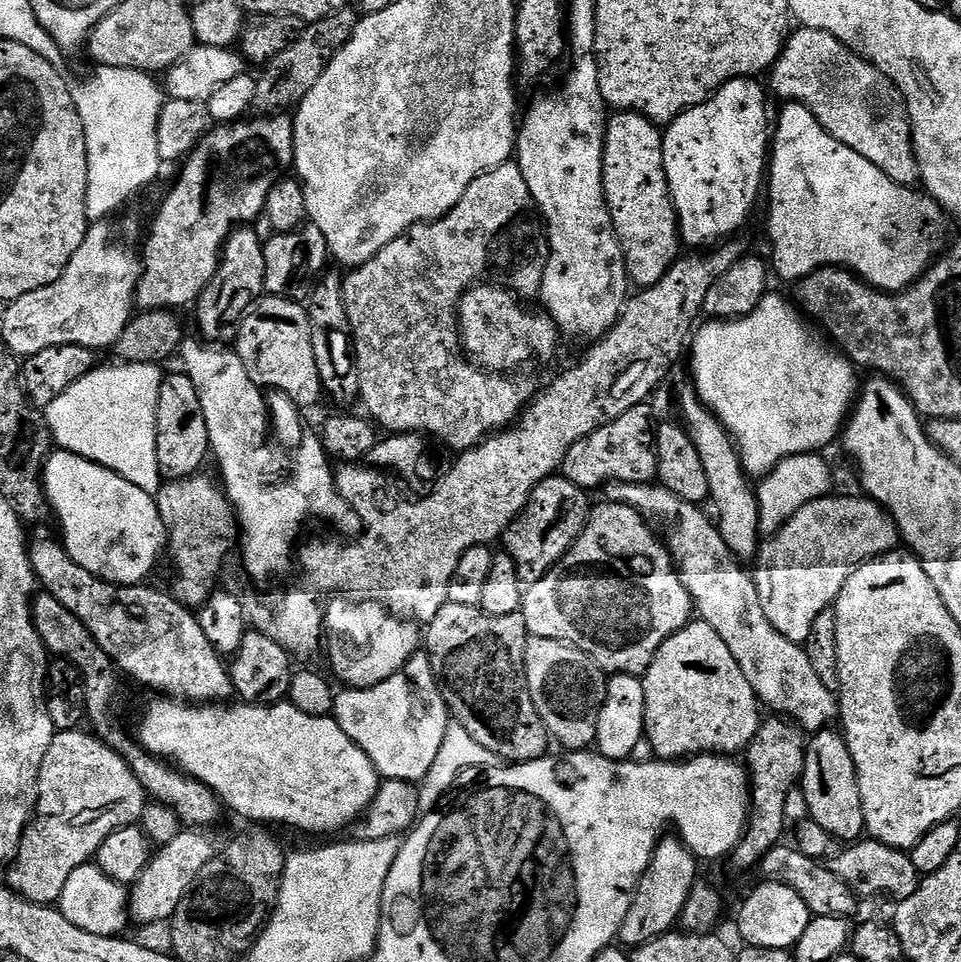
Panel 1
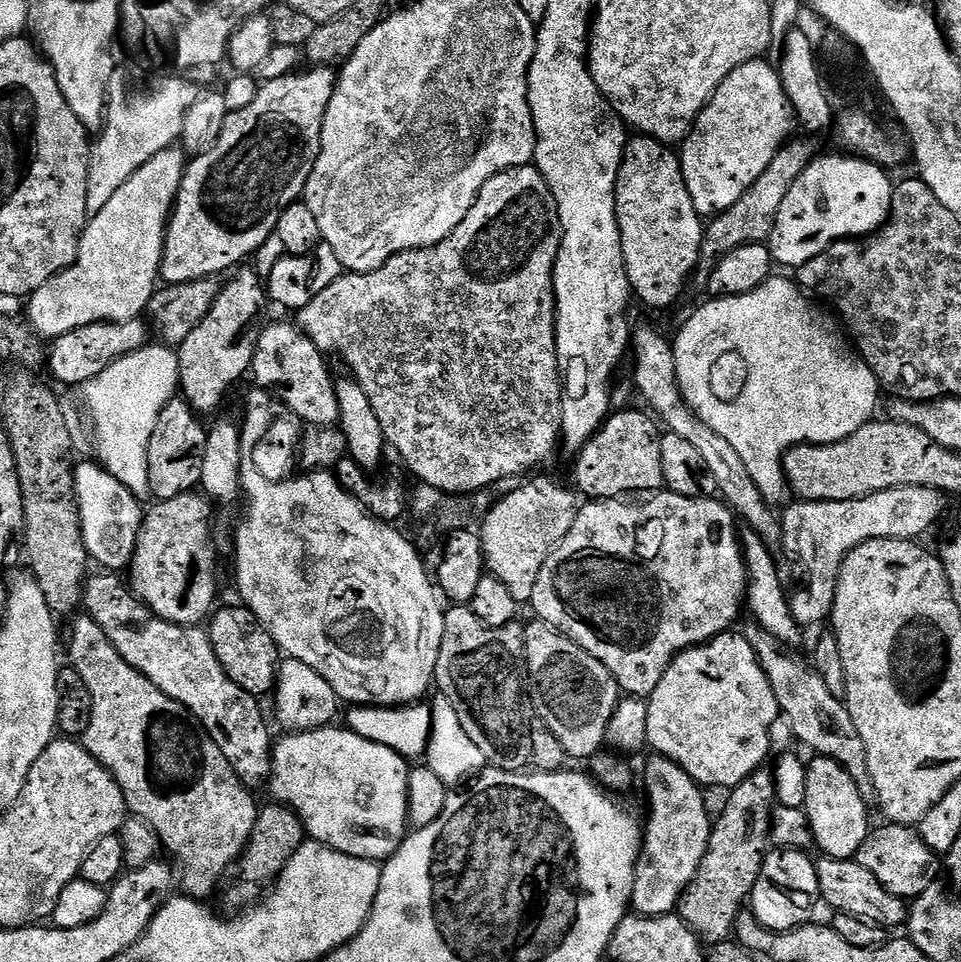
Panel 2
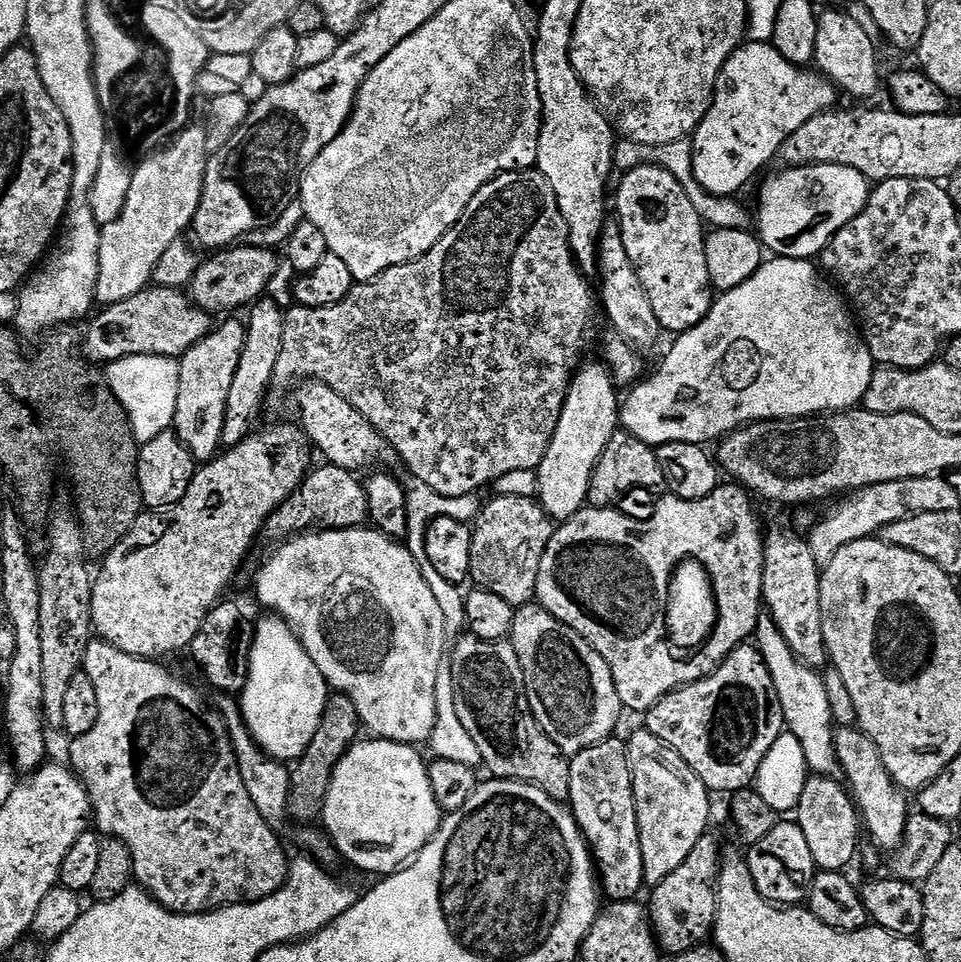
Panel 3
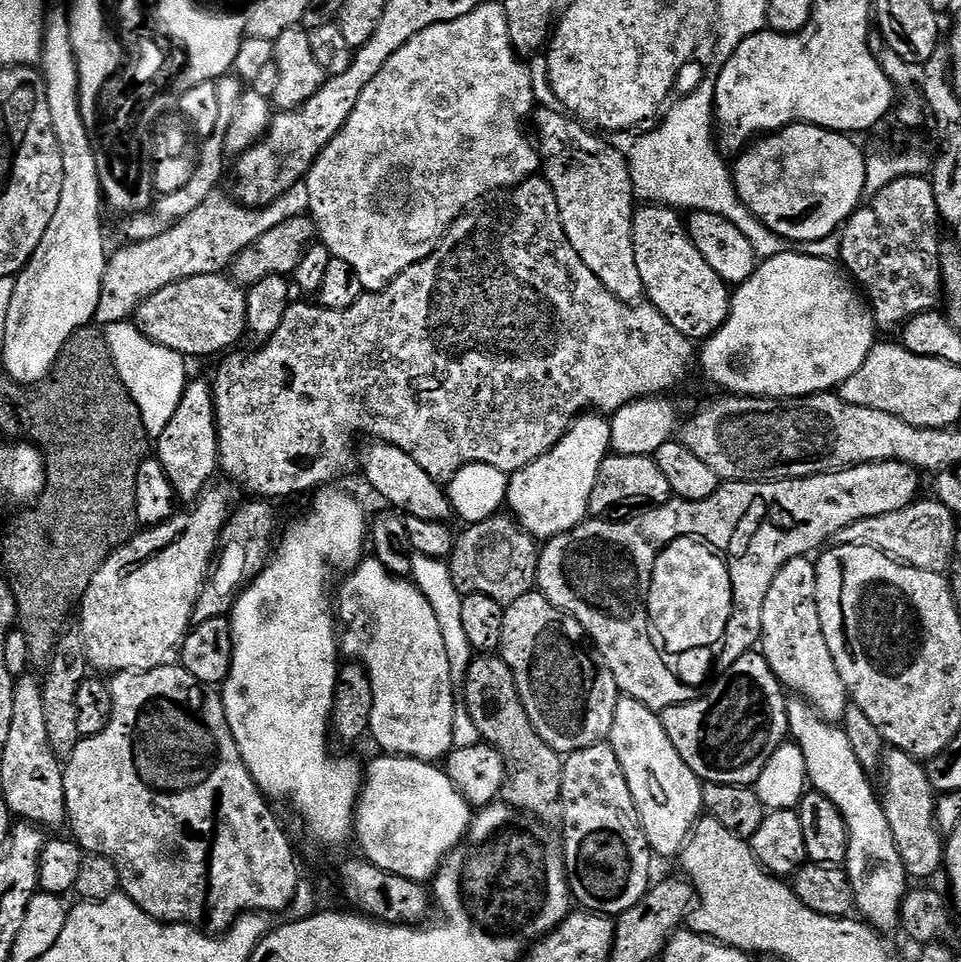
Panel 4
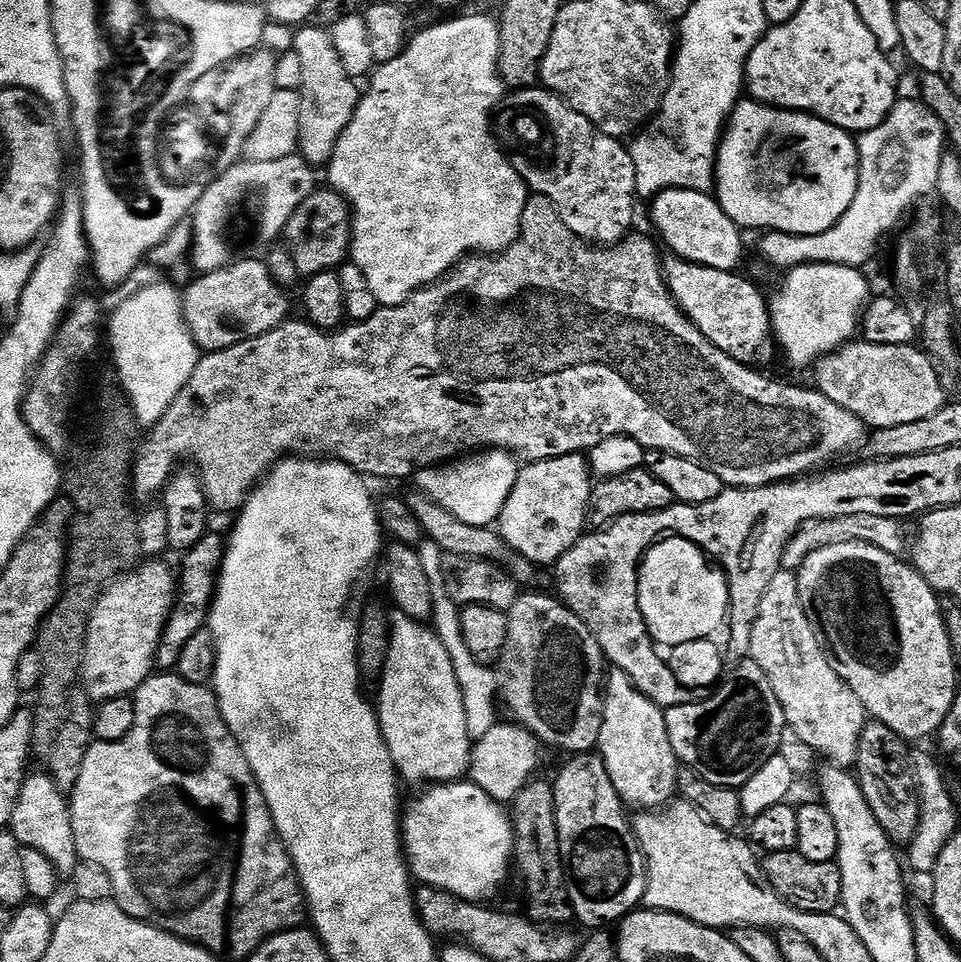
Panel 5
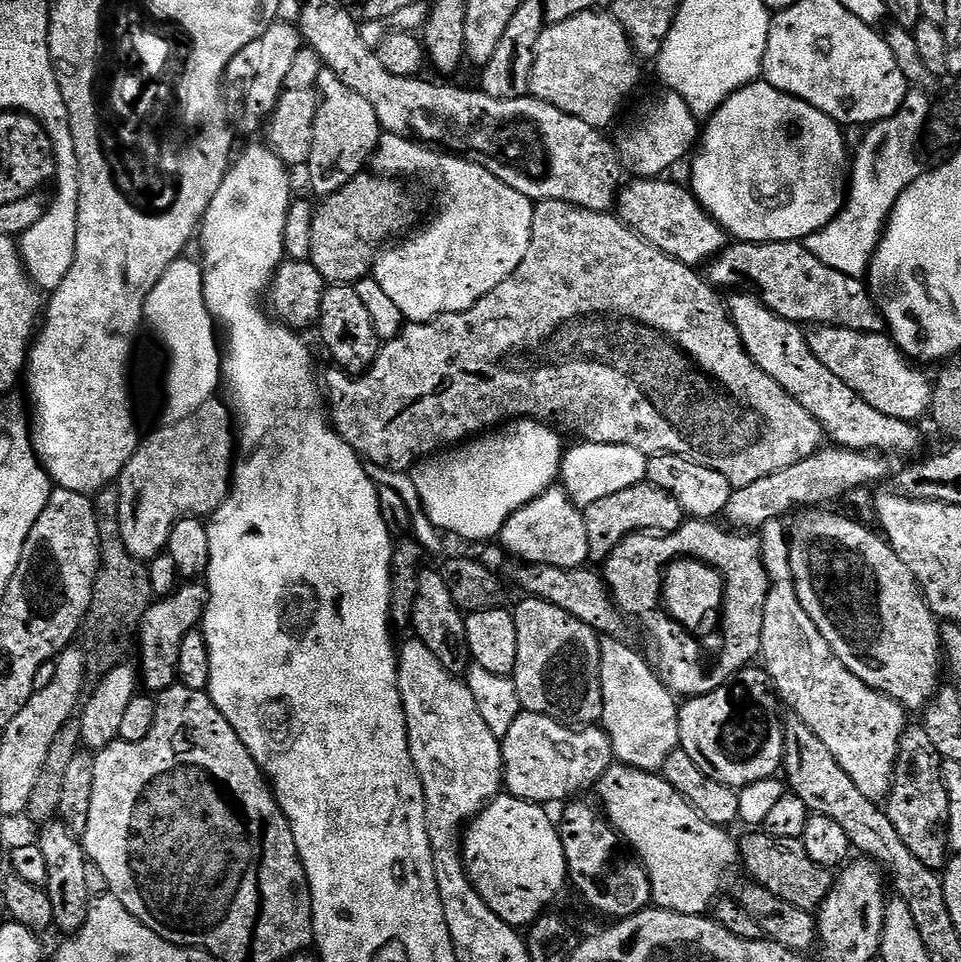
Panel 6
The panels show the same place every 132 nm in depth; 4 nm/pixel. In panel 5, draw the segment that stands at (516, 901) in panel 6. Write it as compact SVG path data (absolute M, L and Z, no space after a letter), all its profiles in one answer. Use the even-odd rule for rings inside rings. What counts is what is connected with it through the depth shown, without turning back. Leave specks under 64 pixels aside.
M453 782L450 784L432 784L425 787L421 796L416 796L412 801L407 801L406 807L402 812L402 852L405 852L406 863L410 869L411 875L415 877L421 885L438 888L442 892L449 892L463 900L473 902L488 902L492 895L503 886L508 880L508 867L511 869L514 864L514 853L516 850L516 832L512 828L512 817L509 809L497 802L494 798L490 798L490 794L486 794L486 790L482 790L478 785L471 782Z

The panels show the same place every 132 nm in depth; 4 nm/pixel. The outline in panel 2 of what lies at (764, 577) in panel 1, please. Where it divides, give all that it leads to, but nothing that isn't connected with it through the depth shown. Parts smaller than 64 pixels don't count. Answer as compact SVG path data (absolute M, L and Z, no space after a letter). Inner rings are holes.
M911 484L875 492L869 496L859 496L856 500L805 500L792 502L783 509L782 543L792 556L797 556L804 563L804 572L808 577L804 580L804 588L800 588L790 596L792 616L801 626L820 624L832 615L836 582L840 578L842 562L858 546L871 540L916 540L923 532L928 532L936 524L936 519L944 512L945 493L936 488L924 488L921 484Z

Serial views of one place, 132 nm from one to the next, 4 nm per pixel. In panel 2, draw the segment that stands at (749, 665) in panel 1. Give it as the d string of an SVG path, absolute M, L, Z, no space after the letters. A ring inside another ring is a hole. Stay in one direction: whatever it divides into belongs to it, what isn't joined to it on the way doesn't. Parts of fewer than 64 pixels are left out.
M749 623L748 629L743 629L742 635L750 642L754 654L760 660L766 678L770 678L770 686L778 698L778 706L783 719L788 719L792 732L808 748L813 748L816 756L831 756L843 766L850 778L858 786L862 798L869 802L875 801L876 791L868 765L866 746L858 734L858 726L854 726L854 718L850 718L850 710L844 700L834 698L830 694L826 682L816 673L815 667L804 660L799 660L791 651L775 639L759 624Z

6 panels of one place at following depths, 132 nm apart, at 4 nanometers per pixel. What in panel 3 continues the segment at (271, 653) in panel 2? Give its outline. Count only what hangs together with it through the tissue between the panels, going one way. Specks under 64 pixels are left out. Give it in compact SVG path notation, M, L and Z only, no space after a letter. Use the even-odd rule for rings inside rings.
M221 602L210 610L206 622L194 634L190 645L192 660L220 694L239 694L248 681L248 651L252 649L253 633L244 621L244 612L236 604Z

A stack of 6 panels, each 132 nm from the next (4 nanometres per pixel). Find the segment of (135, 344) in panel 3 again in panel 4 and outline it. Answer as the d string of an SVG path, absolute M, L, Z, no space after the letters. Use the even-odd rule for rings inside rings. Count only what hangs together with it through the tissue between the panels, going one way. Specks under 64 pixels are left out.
M227 275L196 276L174 282L142 301L136 309L134 323L146 338L180 356L219 357L235 349L240 339L245 339L247 306L245 289Z

